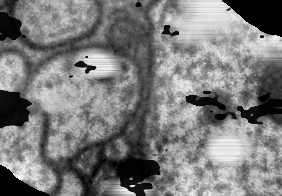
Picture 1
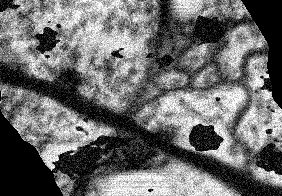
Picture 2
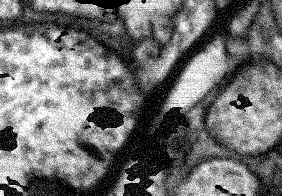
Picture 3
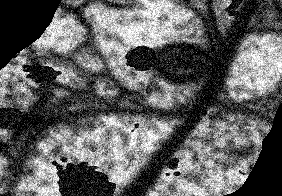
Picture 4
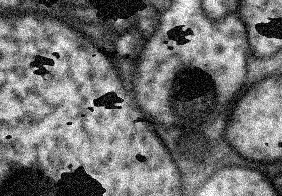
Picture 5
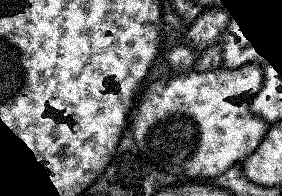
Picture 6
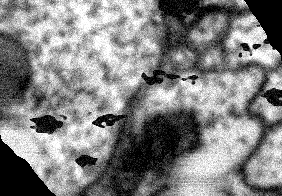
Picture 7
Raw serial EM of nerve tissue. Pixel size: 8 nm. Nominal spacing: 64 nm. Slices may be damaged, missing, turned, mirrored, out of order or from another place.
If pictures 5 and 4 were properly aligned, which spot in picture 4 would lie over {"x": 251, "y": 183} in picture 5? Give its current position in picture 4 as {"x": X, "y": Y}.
{"x": 252, "y": 45}

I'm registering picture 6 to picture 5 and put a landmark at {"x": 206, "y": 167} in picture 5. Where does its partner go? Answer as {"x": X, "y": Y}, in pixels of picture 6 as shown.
{"x": 121, "y": 191}

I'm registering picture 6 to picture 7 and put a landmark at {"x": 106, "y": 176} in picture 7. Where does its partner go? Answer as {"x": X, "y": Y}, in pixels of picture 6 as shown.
{"x": 109, "y": 173}

